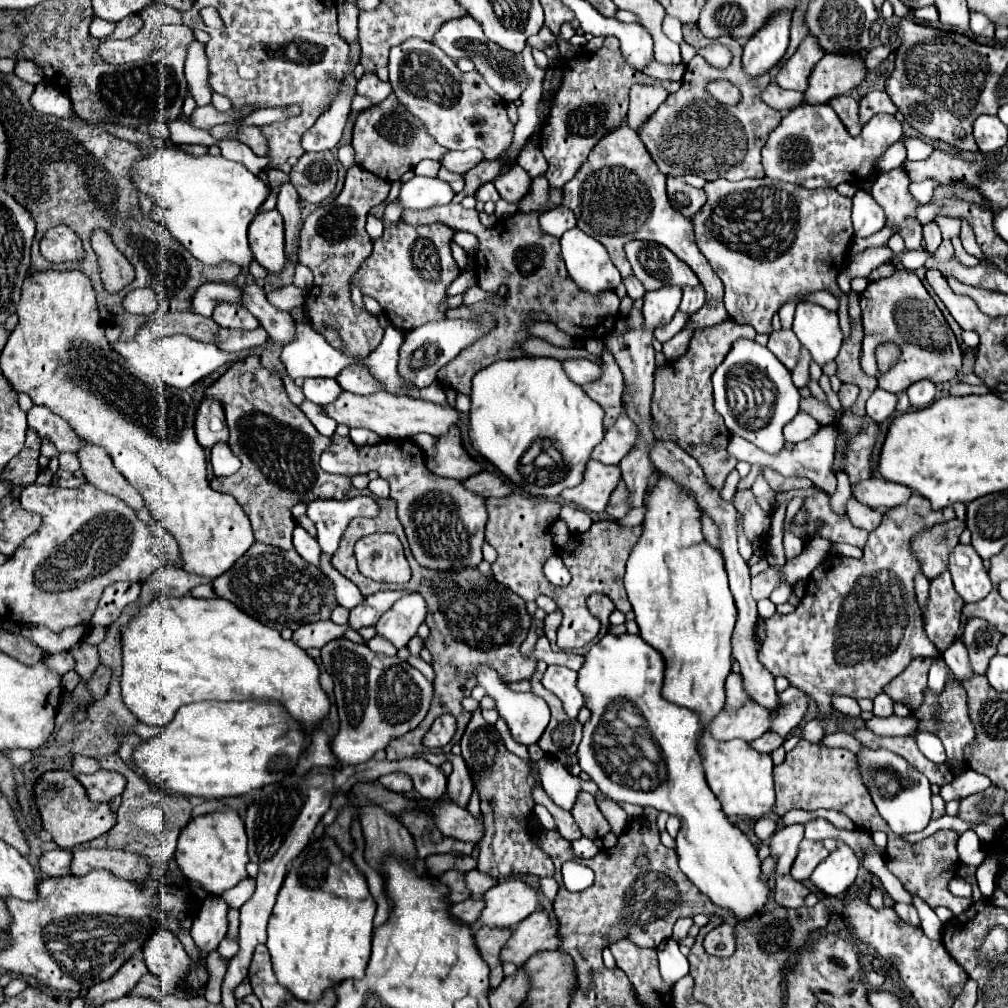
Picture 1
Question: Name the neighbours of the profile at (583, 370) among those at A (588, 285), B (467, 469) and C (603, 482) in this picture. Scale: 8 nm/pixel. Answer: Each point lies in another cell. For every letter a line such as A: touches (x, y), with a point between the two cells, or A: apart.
A: apart
B: apart
C: apart

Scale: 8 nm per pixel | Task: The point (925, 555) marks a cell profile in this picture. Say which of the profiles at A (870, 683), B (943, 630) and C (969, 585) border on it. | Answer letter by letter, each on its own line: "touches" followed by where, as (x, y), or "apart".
A: touches (922, 531)
B: touches (939, 575)
C: touches (949, 555)

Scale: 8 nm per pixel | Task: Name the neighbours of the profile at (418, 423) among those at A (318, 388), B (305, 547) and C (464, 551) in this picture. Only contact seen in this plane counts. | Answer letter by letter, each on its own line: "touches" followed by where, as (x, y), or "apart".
A: touches (333, 400)
B: apart
C: touches (395, 438)

